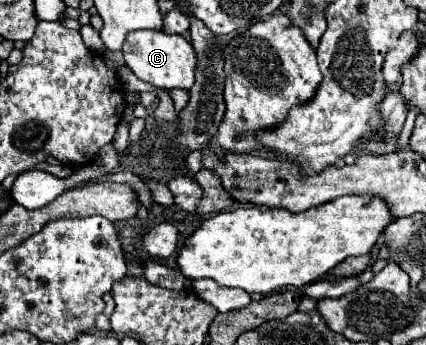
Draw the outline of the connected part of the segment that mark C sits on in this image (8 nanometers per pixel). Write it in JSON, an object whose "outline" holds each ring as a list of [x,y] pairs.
{"outline":[[[144,29],[144,31],[130,31],[126,35],[124,47],[124,61],[126,65],[134,71],[134,75],[142,81],[152,83],[154,87],[162,89],[190,89],[194,85],[194,67],[196,67],[196,57],[192,45],[182,37],[182,35],[168,35],[164,31],[156,29]]]}

